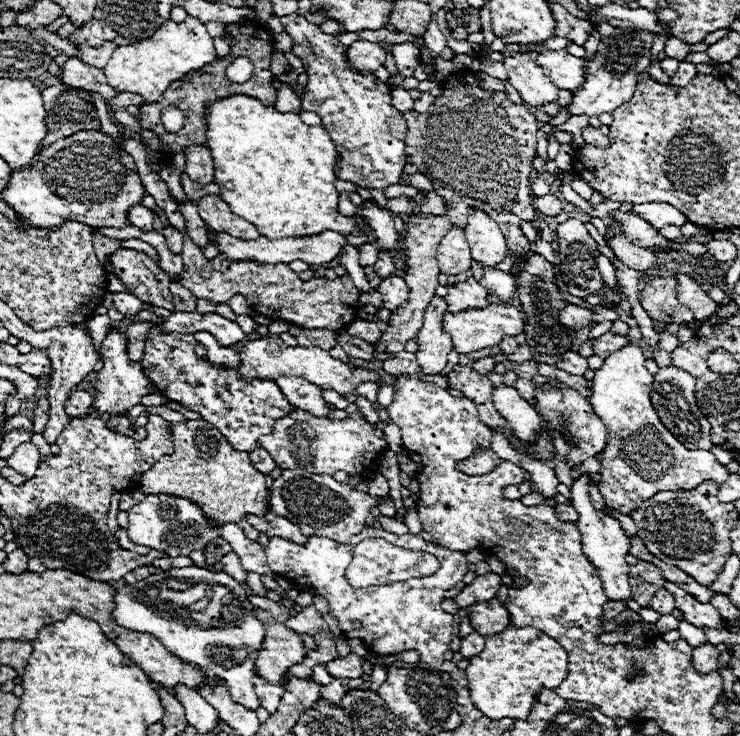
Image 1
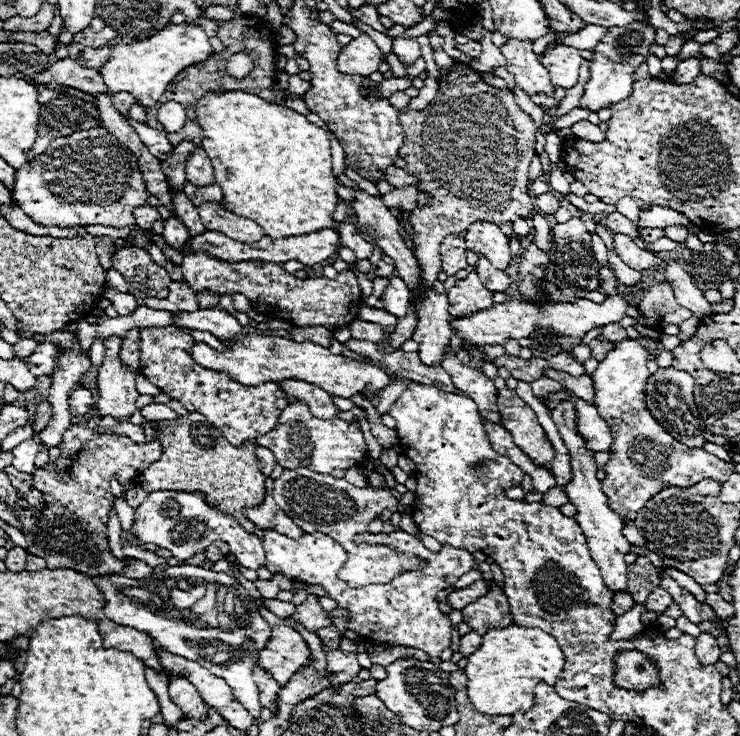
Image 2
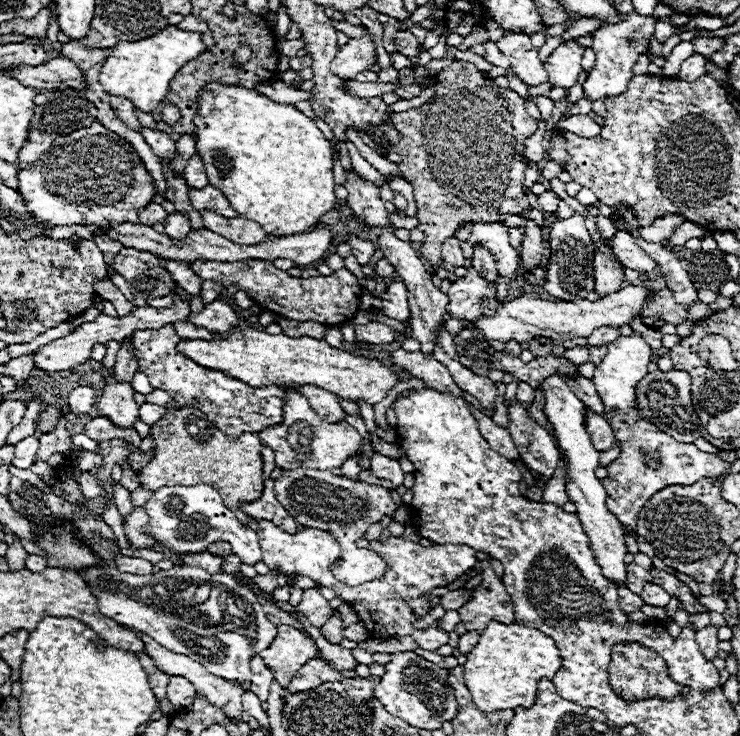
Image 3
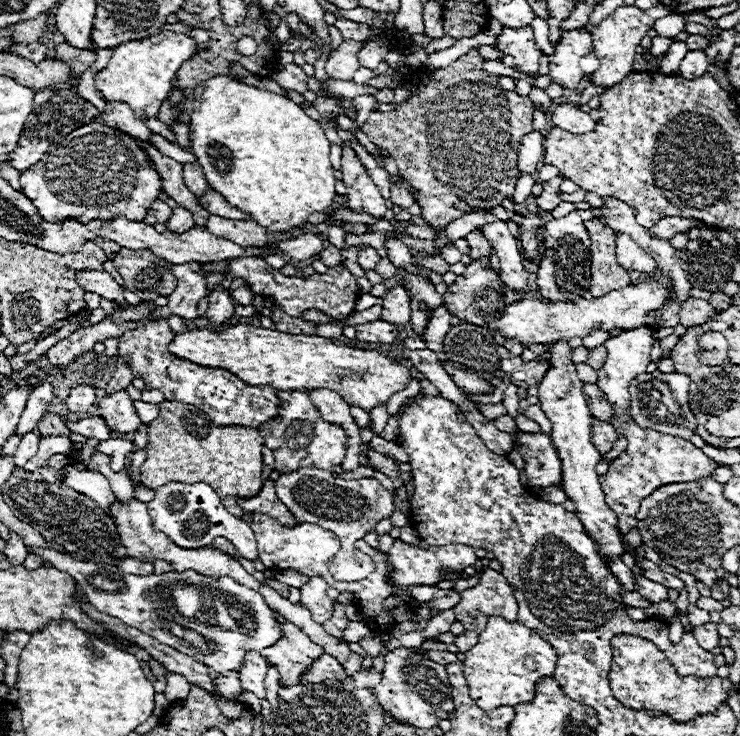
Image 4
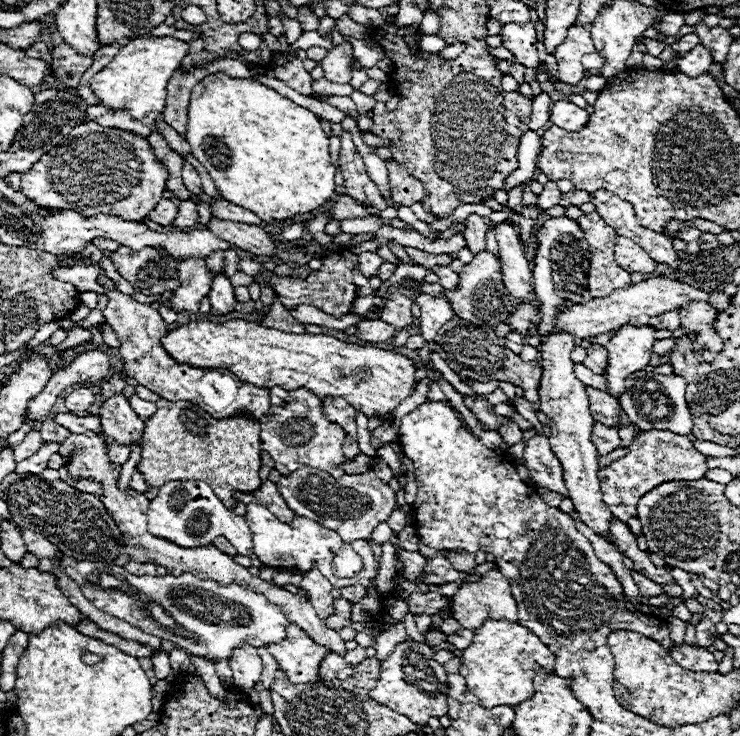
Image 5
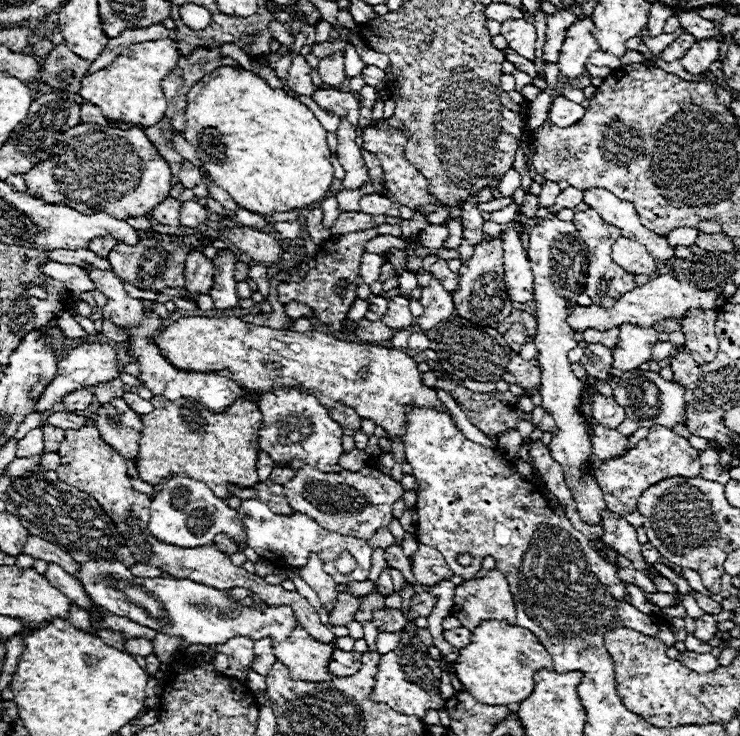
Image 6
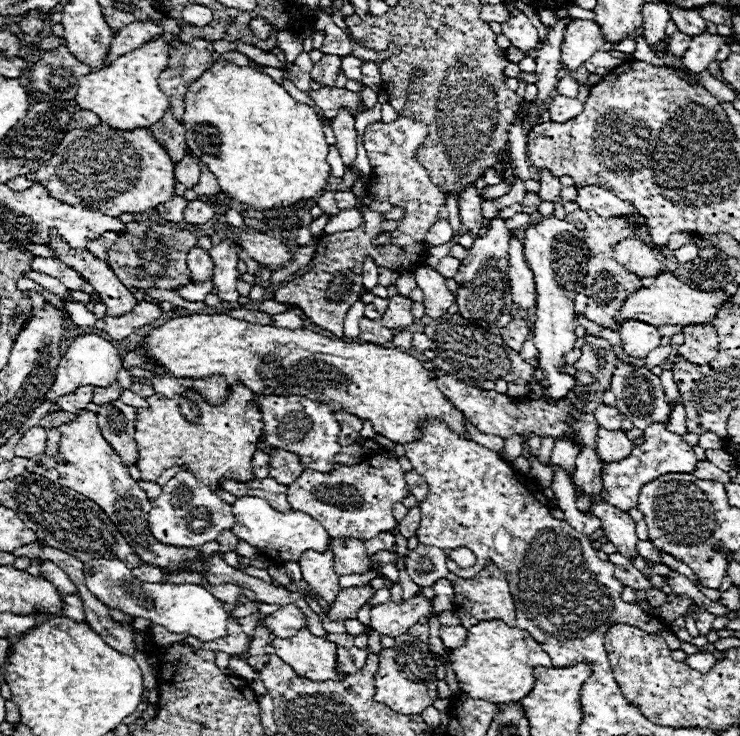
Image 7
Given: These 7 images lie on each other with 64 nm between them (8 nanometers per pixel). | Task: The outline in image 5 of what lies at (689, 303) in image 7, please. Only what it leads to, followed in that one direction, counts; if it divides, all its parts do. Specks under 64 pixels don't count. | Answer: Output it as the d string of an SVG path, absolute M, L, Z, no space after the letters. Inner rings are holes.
M660 276L660 278L650 278L640 284L634 284L632 288L616 290L608 298L594 298L586 304L574 304L572 308L562 308L562 314L558 314L558 326L574 336L586 338L586 336L604 334L610 330L618 330L624 324L646 326L652 316L660 316L668 310L680 310L688 302L708 302L709 300L710 294L704 290Z

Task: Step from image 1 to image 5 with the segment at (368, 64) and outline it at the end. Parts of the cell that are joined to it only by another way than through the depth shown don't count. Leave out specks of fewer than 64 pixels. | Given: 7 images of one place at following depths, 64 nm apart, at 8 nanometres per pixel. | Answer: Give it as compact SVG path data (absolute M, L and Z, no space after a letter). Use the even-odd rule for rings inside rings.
M348 42L332 48L328 56L320 62L324 70L324 78L336 84L348 84L350 82L350 58L352 58L352 46Z

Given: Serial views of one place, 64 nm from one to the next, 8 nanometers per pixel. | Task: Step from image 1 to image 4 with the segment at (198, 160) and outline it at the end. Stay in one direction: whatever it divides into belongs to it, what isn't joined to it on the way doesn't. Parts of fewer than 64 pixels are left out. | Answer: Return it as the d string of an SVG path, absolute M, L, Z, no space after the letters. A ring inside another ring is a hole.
M184 164L184 182L188 184L188 190L194 192L196 196L202 196L208 190L208 184L200 166Z

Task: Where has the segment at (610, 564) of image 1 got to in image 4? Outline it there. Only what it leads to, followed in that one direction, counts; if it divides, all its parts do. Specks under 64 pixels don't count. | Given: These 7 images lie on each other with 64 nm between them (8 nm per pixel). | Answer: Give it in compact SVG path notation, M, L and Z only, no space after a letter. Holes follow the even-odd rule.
M556 340L548 348L548 362L550 370L544 374L540 386L538 386L538 398L540 398L540 408L546 414L546 418L552 422L552 444L556 448L556 454L560 456L562 462L562 488L566 496L576 504L576 516L584 524L586 532L590 538L600 544L598 554L602 556L622 556L624 548L620 542L620 532L616 530L618 518L616 514L608 508L604 502L604 492L598 482L596 474L596 464L602 458L600 452L592 444L592 414L588 410L588 400L582 390L582 382L576 374L576 366L570 360L572 346L568 340Z

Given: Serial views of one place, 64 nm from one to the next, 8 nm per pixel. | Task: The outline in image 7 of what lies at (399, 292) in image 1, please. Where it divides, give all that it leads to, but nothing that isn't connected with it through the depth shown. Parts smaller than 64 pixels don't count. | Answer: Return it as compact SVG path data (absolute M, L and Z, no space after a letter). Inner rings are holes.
M392 296L388 300L388 310L382 316L382 324L386 328L398 330L398 328L408 328L414 324L412 316L412 300L404 296Z

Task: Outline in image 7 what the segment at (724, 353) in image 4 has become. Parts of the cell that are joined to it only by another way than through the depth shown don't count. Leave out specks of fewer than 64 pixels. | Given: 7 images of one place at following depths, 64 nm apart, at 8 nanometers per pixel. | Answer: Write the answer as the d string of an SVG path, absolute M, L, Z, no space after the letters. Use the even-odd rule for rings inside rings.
M694 324L692 328L682 330L686 336L686 342L682 346L676 346L676 356L684 358L692 364L710 364L718 356L718 334L712 326L700 326Z

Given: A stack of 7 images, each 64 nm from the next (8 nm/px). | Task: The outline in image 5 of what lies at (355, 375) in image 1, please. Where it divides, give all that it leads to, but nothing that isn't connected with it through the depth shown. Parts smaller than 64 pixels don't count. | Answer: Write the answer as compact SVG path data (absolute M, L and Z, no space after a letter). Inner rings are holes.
M228 320L228 322L184 322L178 328L172 328L164 340L162 348L180 364L192 368L226 368L238 376L238 380L258 386L272 388L280 384L282 388L308 388L320 398L344 398L352 408L364 416L380 416L382 422L390 422L396 406L416 392L416 366L410 358L382 350L376 346L358 346L352 342L342 342L326 334L290 334L274 328L264 328L246 320Z

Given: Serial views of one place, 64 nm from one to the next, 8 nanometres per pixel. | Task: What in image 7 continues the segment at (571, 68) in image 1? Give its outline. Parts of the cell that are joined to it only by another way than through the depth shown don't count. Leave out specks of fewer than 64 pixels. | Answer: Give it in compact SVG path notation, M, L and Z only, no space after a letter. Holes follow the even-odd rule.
M574 18L564 30L562 64L572 68L572 70L578 70L598 50L602 50L602 52L617 50L623 53L633 53L634 48L635 43L631 42L631 39L623 40L618 45L612 45L604 40L602 28L596 22Z

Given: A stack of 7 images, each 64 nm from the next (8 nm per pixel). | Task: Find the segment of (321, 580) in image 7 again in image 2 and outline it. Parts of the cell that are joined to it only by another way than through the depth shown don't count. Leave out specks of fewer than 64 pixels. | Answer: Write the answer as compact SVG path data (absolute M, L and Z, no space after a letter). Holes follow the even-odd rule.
M308 594L306 602L302 602L300 606L296 606L296 612L292 614L292 618L298 620L298 622L302 622L310 632L316 632L316 630L320 630L320 628L324 628L324 626L330 624L328 612L322 610L316 594Z

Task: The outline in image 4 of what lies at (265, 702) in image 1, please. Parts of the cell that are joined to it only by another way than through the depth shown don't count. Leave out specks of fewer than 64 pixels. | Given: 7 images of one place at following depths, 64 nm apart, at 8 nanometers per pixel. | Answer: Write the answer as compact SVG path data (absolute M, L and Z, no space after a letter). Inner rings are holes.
M254 650L246 652L244 664L238 672L238 680L240 680L242 690L254 692L258 698L266 698L266 690L264 690L266 670L268 670L268 664L260 652L254 652Z

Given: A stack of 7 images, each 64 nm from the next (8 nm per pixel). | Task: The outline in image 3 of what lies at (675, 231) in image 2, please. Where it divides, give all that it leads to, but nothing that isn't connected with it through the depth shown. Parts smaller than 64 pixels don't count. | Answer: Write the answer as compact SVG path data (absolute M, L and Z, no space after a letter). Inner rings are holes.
M684 222L680 228L676 228L676 232L670 236L670 244L672 246L684 246L690 238L700 238L704 234L704 228L694 224L694 222Z

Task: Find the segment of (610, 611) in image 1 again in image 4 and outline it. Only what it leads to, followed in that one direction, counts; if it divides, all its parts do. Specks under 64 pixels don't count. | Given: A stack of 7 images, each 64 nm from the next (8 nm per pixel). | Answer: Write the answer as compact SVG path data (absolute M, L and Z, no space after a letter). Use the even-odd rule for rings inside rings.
M624 592L624 604L626 606L636 606L636 608L648 608L650 600L644 600L638 592Z

